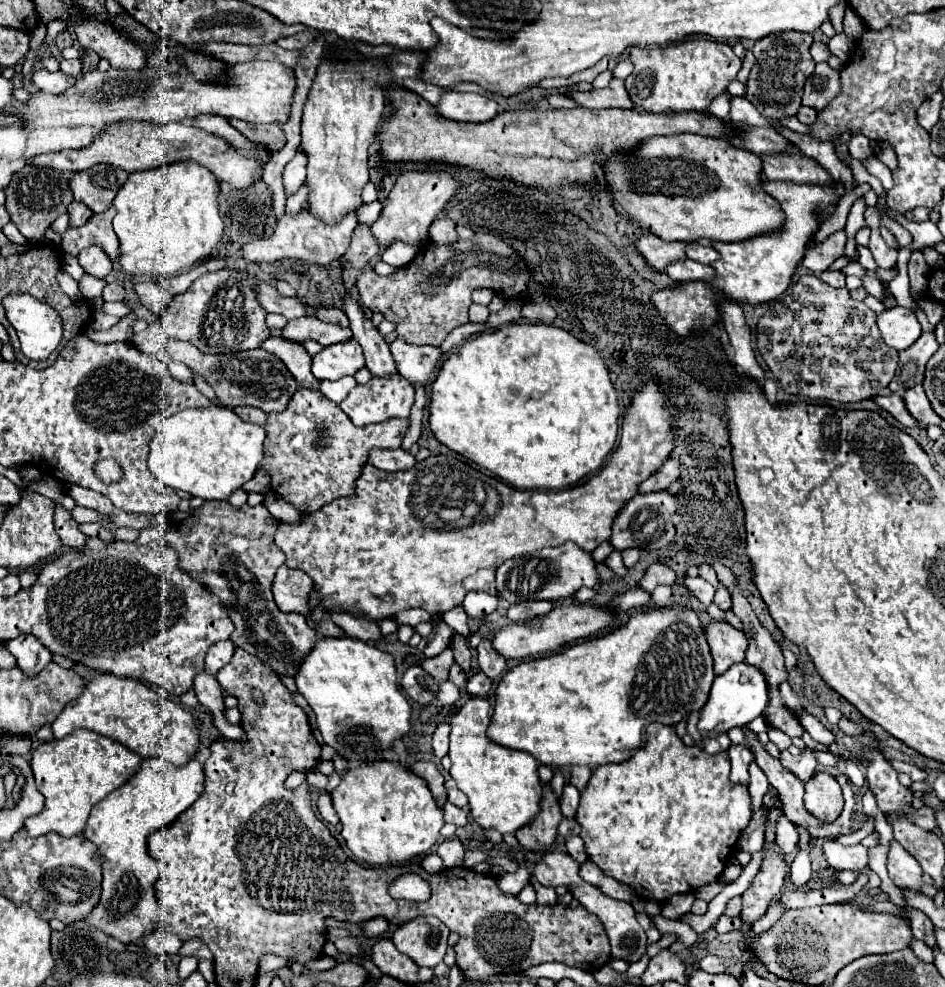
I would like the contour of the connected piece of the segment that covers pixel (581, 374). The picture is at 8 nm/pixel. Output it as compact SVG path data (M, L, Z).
M507 324L493 332L483 332L483 334L475 336L473 340L467 340L455 354L451 354L443 362L435 382L431 384L429 412L431 412L429 426L439 442L443 442L447 448L459 452L461 456L469 458L471 462L491 470L493 474L497 474L499 478L503 478L505 482L509 482L511 486L521 488L521 490L539 490L539 488L561 490L561 488L567 488L567 486L579 482L587 474L597 472L601 468L603 460L607 458L607 454L615 446L615 438L617 438L617 430L619 430L619 416L621 416L621 410L617 404L617 392L615 392L613 382L609 380L609 366L605 364L605 358L601 356L601 352L595 346L573 338L567 330L551 326L551 324Z

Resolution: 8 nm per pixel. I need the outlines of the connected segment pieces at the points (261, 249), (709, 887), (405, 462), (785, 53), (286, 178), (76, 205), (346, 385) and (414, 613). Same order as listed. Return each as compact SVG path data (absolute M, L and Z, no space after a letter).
M301 210L297 216L281 216L273 236L257 238L253 242L243 244L241 254L247 262L255 262L255 264L257 262L269 262L271 264L277 260L293 258L293 260L301 260L301 262L309 262L309 264L317 264L317 266L327 266L345 254L345 250L349 248L351 232L355 230L355 226L357 226L355 212L349 212L335 226L325 226L321 220L313 218L307 210Z
M715 881L711 884L707 884L698 888L694 894L696 899L704 900L709 903L715 896L717 896L724 888L725 884L721 881Z
M375 448L369 452L369 462L375 468L385 470L385 472L405 472L415 466L415 458L409 452L405 452L403 448L397 448L397 450Z
M777 32L771 36L765 36L755 42L753 54L755 64L751 68L749 80L747 80L747 94L745 98L769 120L783 120L797 116L801 108L801 96L803 96L803 84L807 76L811 76L815 62L809 54L809 46L813 42L811 34L799 34L799 32Z
M301 150L297 152L297 156L285 166L285 172L283 172L283 186L285 186L285 194L287 196L293 196L305 182L305 156L301 154Z
M75 200L69 204L69 210L67 212L69 212L69 218L71 218L71 226L73 228L83 226L91 218L91 214L93 214L83 202L75 202Z
M345 376L341 380L335 380L335 382L329 382L329 380L321 380L319 382L319 392L323 396L327 396L331 402L335 404L341 404L341 400L345 400L345 396L349 396L351 388L355 388L357 380L353 376Z
M411 608L411 610L405 610L405 612L397 612L393 616L399 624L411 624L411 626L417 626L419 622L427 622L431 620L431 614L425 612L423 608Z

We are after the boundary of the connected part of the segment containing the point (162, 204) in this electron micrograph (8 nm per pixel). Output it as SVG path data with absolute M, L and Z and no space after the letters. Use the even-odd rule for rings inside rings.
M183 160L169 166L159 166L143 172L129 174L123 188L117 192L113 206L117 210L113 218L113 230L119 238L121 268L131 276L173 276L191 268L197 260L209 258L223 234L223 220L219 216L219 184L215 174L193 160Z

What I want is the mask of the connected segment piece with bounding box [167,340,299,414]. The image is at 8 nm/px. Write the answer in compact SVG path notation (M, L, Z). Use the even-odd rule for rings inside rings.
M169 340L167 352L171 360L183 362L191 368L191 372L201 374L207 380L207 384L215 390L219 402L227 408L255 406L267 414L283 412L291 396L299 390L299 384L293 378L293 374L287 370L287 366L277 356L261 348L245 350L245 352L231 352L231 354L205 354L189 342Z

